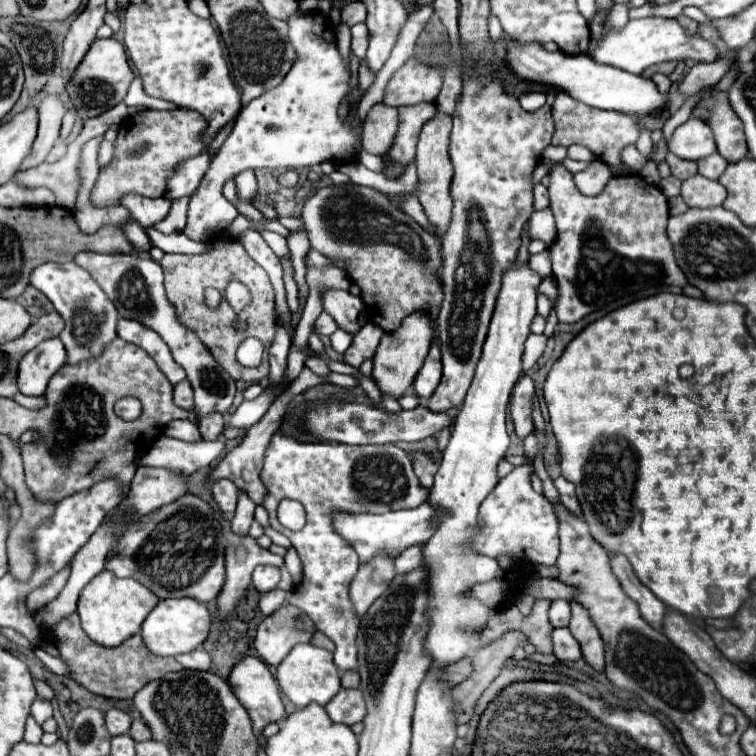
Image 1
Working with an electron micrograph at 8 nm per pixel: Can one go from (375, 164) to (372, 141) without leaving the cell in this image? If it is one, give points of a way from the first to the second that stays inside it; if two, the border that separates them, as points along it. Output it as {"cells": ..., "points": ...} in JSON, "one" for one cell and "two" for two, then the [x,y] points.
{"cells":"two","points":[[361,146],[368,153],[384,158]]}

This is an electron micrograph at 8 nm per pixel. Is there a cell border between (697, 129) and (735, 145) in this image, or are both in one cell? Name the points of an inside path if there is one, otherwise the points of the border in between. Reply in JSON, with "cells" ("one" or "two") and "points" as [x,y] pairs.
{"cells":"two","points":[[694,116],[709,123],[709,126],[711,127],[711,130],[714,134],[714,139],[716,142],[716,151]]}

